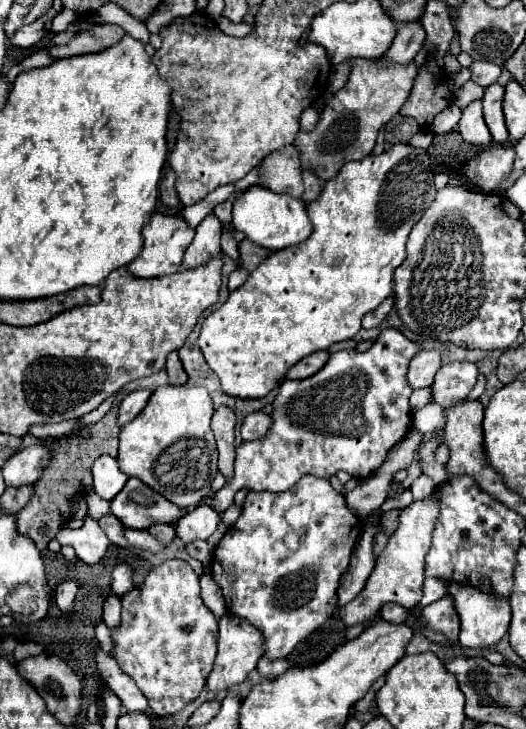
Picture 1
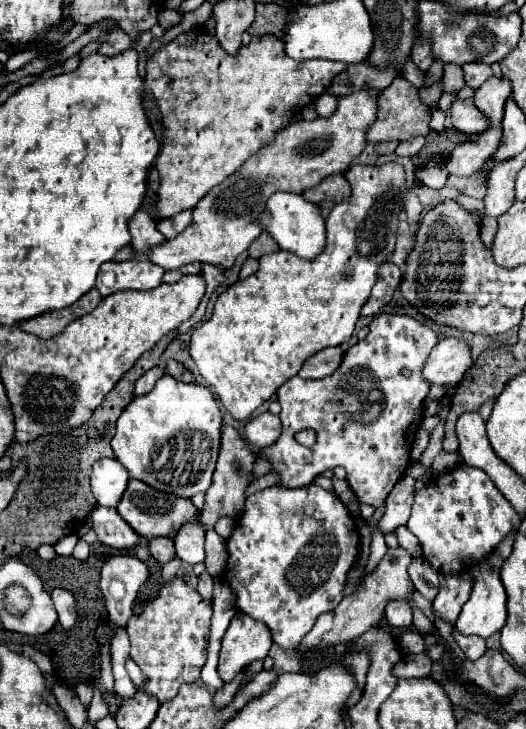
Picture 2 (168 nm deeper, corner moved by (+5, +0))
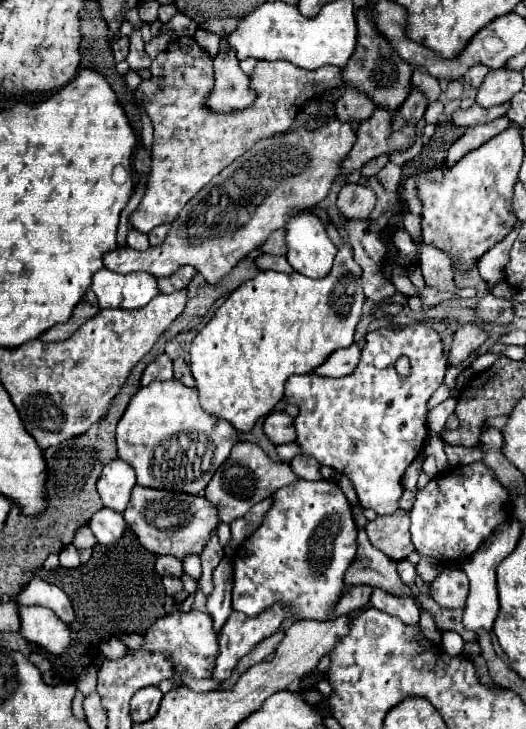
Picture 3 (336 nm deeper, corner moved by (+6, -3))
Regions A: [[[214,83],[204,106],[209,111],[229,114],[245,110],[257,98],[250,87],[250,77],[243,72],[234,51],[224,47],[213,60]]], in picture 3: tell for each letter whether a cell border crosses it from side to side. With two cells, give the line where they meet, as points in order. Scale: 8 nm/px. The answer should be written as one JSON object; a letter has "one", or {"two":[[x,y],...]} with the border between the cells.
{"A":"one"}

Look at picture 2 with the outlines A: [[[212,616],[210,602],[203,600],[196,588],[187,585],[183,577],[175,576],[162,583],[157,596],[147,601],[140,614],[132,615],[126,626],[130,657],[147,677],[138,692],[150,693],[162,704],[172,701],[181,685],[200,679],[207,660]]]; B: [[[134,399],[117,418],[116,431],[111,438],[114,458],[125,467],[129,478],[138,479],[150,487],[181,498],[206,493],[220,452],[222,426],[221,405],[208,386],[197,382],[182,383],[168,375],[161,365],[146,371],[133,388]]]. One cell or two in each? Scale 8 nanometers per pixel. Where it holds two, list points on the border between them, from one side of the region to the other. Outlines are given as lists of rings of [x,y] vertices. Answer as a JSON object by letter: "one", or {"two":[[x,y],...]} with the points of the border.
{"A":"one","B":{"two":[[166,372],[154,383],[151,390],[134,398]]}}

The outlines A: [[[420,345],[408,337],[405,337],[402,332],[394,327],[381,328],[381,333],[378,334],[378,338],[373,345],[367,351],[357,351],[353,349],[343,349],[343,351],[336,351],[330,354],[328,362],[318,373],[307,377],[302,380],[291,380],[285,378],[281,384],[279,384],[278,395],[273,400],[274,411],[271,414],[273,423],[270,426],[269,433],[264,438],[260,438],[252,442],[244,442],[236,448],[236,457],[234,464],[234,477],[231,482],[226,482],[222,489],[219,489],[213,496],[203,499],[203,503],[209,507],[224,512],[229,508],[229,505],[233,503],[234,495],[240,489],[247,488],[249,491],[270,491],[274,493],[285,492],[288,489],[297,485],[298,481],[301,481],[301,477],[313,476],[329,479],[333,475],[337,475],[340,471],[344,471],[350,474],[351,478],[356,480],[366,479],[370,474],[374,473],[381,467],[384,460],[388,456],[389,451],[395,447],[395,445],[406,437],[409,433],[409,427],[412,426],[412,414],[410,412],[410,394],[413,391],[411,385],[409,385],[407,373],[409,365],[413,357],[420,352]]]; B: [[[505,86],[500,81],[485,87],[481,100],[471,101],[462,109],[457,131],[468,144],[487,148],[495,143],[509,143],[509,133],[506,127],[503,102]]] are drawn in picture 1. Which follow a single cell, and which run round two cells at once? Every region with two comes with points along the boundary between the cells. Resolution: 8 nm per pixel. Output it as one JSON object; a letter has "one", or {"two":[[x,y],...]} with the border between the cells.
{"A":"one","B":{"two":[[481,100],[482,116],[494,142]]}}

